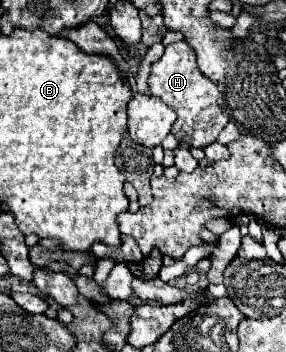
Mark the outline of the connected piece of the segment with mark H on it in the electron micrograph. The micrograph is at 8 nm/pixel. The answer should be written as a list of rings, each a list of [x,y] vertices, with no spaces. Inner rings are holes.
[[[175,41],[167,45],[163,57],[151,65],[149,91],[159,99],[163,99],[177,113],[177,121],[171,131],[177,135],[179,141],[187,139],[191,147],[205,147],[213,143],[219,131],[229,121],[229,117],[223,115],[221,107],[217,105],[217,95],[219,95],[217,83],[207,79],[199,71],[195,63],[195,51],[189,47],[187,41]]]

